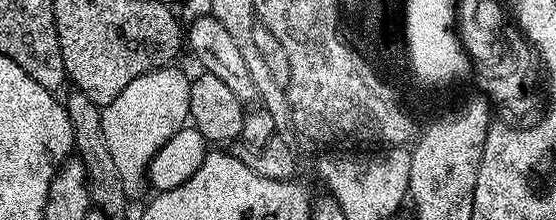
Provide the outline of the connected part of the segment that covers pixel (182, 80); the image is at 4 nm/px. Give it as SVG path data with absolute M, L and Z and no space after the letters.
M177 65L162 66L159 70L136 76L116 100L112 100L102 110L104 140L108 140L108 152L116 163L116 172L120 172L122 185L130 188L133 182L143 181L152 156L181 126L187 125L190 116L191 75L177 70Z

